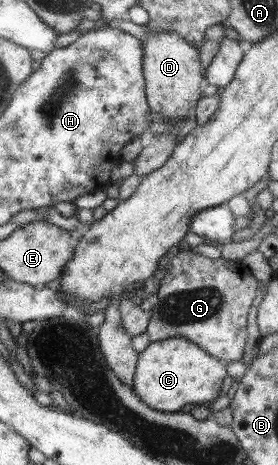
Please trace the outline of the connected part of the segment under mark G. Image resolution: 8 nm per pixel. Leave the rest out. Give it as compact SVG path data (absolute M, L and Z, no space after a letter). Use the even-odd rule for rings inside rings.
M191 248L181 250L166 266L166 275L154 298L147 332L151 342L167 338L187 339L211 357L228 363L242 359L247 339L247 315L258 293L258 282L242 262L208 259Z

